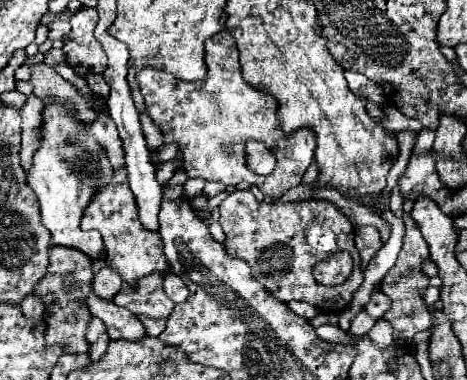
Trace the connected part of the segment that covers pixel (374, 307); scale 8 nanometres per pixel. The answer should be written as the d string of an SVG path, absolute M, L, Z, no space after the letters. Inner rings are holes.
M373 292L369 304L365 306L365 312L373 318L381 318L391 308L391 298L387 298L383 292Z

